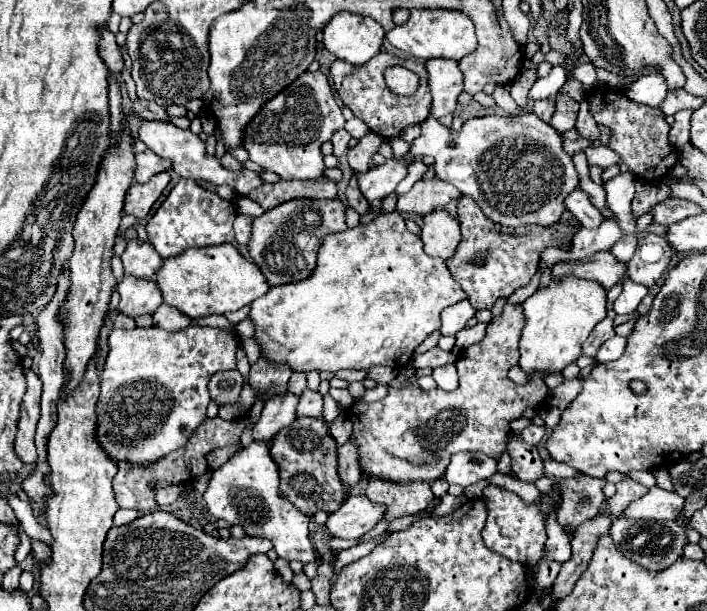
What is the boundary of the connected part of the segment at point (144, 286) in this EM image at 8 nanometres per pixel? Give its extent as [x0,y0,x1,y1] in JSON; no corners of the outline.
[116,274,162,318]

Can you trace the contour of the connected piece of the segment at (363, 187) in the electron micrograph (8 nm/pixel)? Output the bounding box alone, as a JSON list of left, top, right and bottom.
[356,156,408,210]

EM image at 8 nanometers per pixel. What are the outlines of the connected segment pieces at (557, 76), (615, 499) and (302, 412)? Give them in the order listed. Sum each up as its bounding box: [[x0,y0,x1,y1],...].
[[528,66,566,100],[606,478,648,518],[296,390,322,416]]

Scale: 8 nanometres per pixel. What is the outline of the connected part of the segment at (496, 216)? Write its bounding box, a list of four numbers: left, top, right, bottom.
[410,110,580,228]

